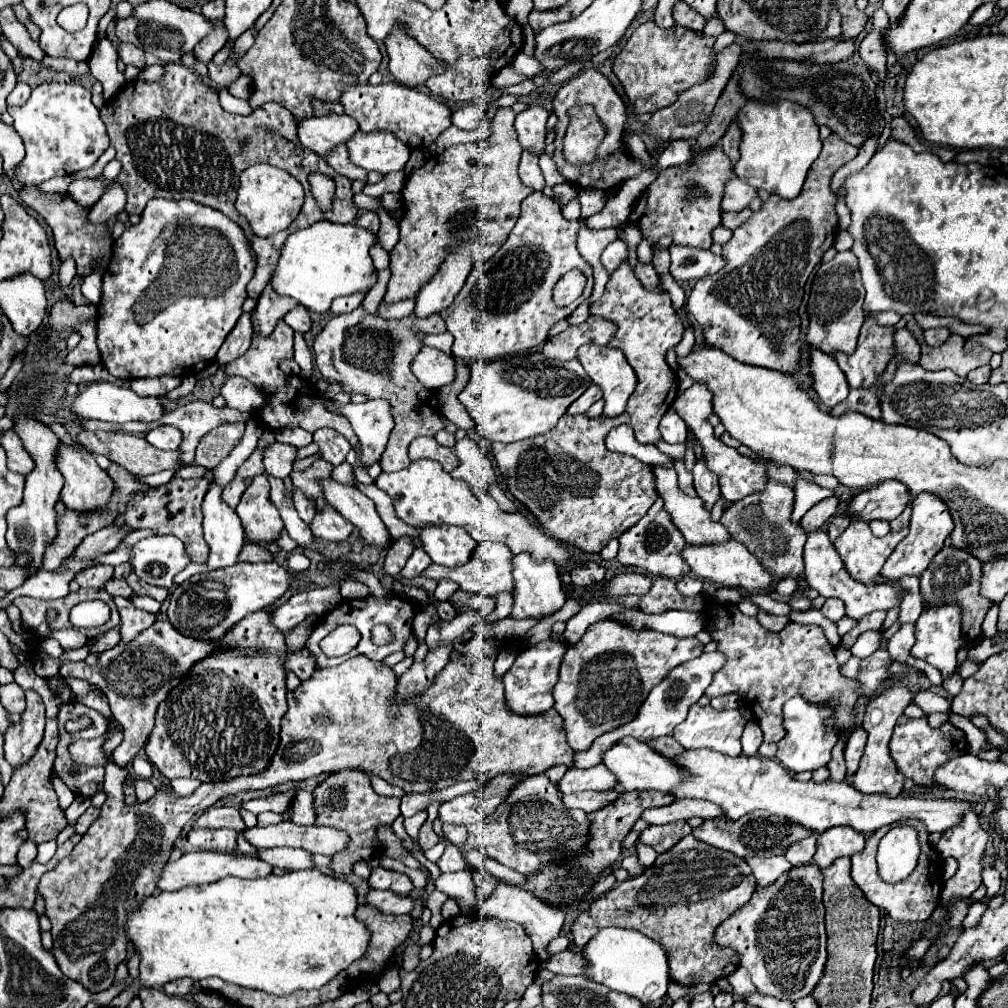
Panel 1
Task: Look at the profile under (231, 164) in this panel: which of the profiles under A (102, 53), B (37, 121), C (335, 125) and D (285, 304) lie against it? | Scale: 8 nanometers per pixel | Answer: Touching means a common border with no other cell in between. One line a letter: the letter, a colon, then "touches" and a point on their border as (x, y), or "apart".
A: touches (118, 92)
B: touches (106, 126)
C: touches (304, 146)
D: touches (262, 290)

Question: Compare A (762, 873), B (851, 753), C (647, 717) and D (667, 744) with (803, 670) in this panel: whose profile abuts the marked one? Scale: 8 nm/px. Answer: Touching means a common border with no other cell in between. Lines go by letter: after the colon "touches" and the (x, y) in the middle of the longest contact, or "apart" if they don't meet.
A: apart
B: touches (850, 734)
C: touches (718, 670)
D: apart

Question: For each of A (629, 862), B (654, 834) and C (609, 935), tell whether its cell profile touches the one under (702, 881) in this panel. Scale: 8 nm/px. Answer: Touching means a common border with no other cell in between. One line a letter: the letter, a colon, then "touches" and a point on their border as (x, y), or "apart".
A: touches (638, 874)
B: touches (675, 843)
C: touches (643, 934)

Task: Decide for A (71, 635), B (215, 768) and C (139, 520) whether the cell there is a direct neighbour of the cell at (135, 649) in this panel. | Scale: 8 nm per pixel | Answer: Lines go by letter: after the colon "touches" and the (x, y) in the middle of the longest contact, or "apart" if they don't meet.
A: apart
B: touches (174, 688)
C: apart

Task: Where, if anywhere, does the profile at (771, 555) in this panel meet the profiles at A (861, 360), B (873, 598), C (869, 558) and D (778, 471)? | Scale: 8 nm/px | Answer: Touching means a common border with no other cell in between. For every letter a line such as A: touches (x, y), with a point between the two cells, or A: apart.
A: apart
B: touches (802, 552)
C: apart
D: touches (782, 483)

